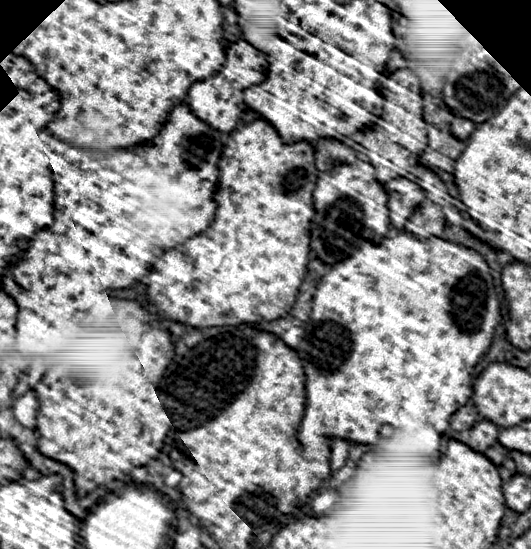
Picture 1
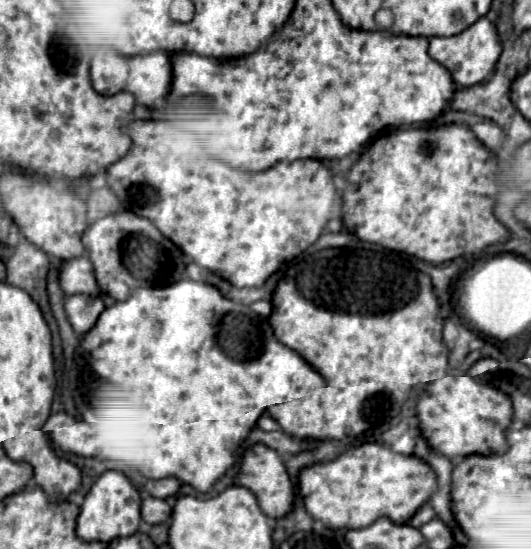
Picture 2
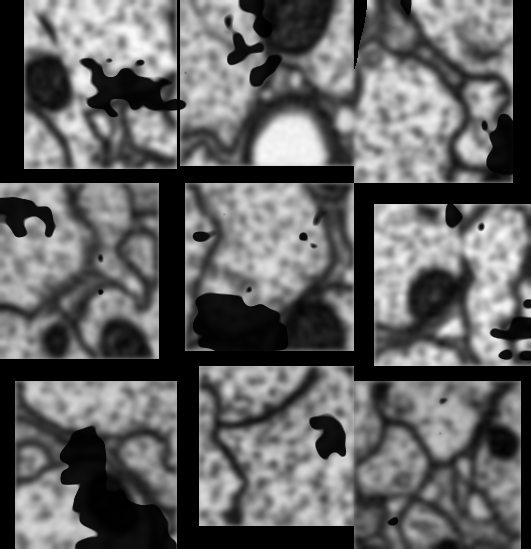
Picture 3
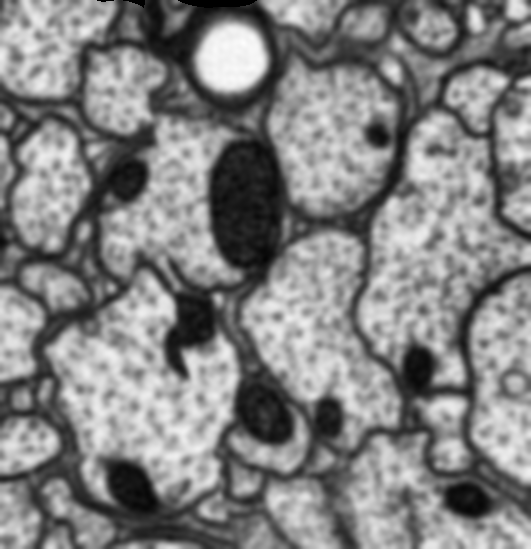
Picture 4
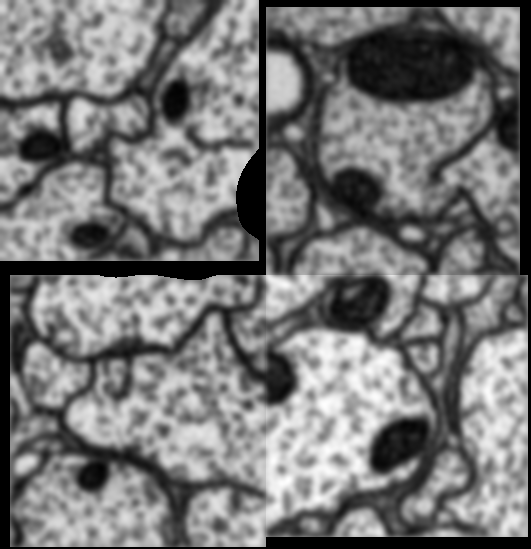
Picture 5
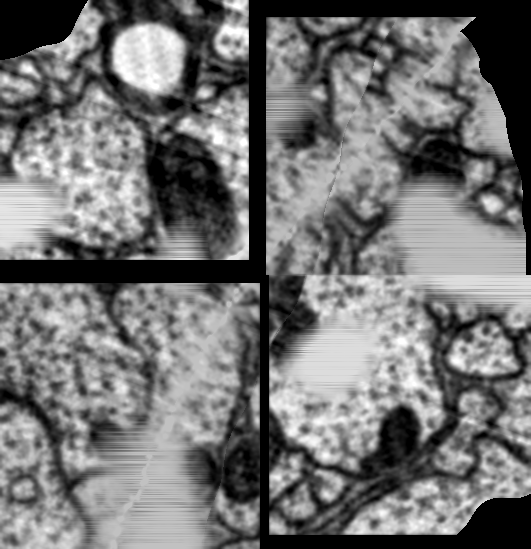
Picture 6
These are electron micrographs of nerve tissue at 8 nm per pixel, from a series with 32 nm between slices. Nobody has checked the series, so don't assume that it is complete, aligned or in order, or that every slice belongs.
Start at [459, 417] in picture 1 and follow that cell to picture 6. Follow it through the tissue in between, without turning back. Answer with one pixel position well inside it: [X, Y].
[442, 312]

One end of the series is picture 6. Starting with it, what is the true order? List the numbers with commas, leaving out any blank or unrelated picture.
6, 2, 4, 5, 1, 3

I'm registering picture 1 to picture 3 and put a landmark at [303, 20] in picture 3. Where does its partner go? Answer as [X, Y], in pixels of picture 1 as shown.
[193, 404]

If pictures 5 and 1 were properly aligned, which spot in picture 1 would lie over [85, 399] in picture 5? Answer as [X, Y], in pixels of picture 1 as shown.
[25, 320]

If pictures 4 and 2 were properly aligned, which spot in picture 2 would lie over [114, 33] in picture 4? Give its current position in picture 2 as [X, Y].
[523, 423]

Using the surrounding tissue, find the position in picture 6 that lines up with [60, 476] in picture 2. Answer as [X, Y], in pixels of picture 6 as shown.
[472, 409]

